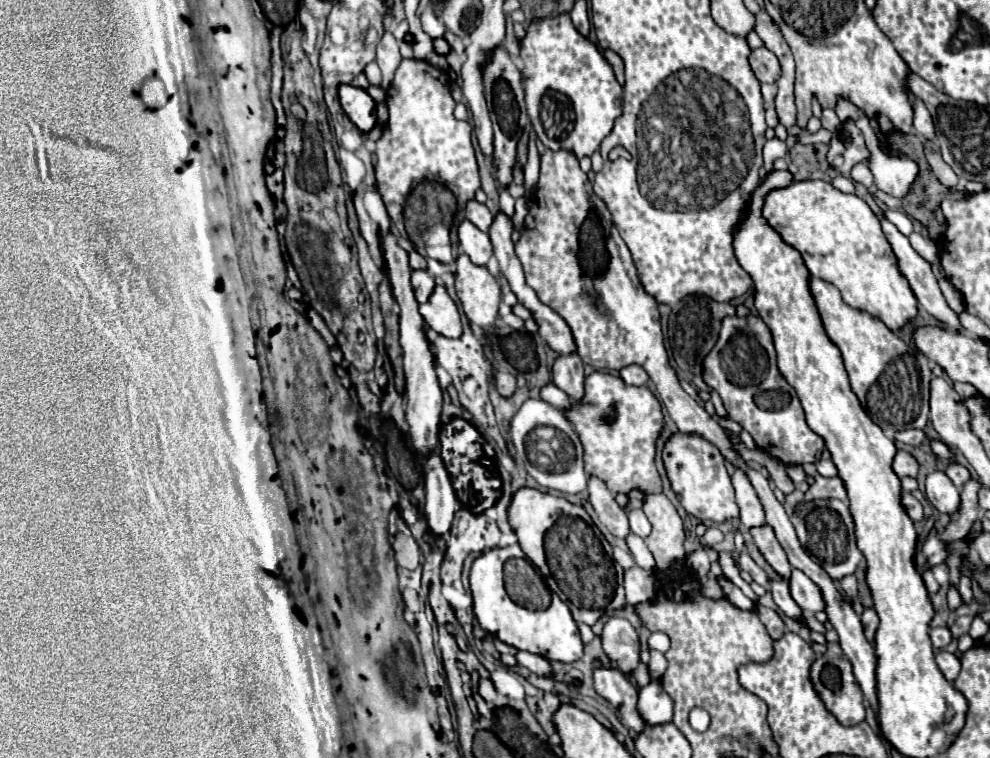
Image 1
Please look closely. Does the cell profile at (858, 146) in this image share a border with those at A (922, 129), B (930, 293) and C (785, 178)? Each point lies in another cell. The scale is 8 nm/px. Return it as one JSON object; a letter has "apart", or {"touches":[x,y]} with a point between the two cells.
{"A":"apart","B":"apart","C":"apart"}

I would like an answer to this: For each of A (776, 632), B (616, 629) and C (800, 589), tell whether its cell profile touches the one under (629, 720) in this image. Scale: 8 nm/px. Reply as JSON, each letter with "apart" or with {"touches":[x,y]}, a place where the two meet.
{"A":"apart","B":{"touches":[620,670]},"C":"apart"}

